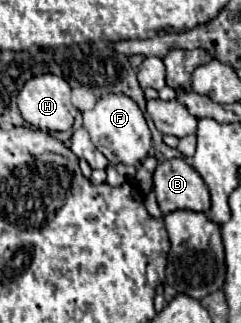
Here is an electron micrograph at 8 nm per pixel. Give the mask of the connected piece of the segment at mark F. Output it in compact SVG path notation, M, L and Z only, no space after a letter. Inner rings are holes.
M104 95L96 101L94 109L82 111L82 119L84 119L84 129L90 133L92 143L112 165L116 163L136 165L148 155L148 149L152 145L152 135L140 107L130 97Z

